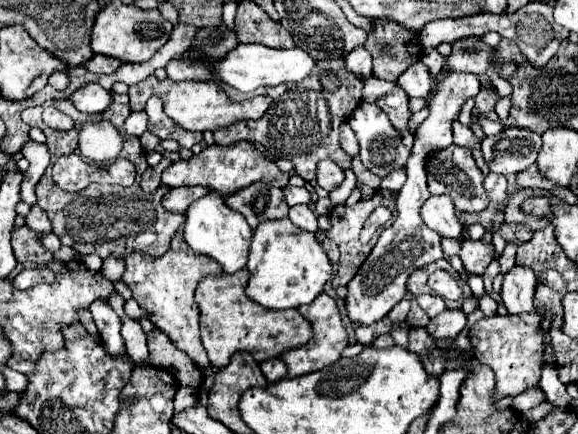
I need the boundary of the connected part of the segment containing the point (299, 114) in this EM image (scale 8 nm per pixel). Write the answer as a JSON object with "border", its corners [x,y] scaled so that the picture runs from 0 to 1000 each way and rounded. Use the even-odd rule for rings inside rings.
{"border":[[[550,141],[550,154],[578,159],[585,177],[592,182],[592,196],[581,214],[567,214],[561,205],[526,205],[522,196],[481,196],[481,200],[448,200],[445,219],[467,219],[471,247],[460,256],[460,265],[446,279],[412,279],[391,297],[370,302],[370,320],[377,334],[401,334],[408,325],[429,320],[433,329],[450,329],[464,348],[478,353],[488,366],[502,366],[516,394],[516,403],[526,417],[540,417],[547,408],[547,380],[557,366],[578,371],[595,394],[606,389],[606,357],[599,357],[585,329],[585,293],[592,279],[599,279],[609,256],[626,237],[626,182],[606,187],[609,177],[595,159],[595,141],[574,145],[574,141]],[[505,200],[505,205],[498,205]]]}

